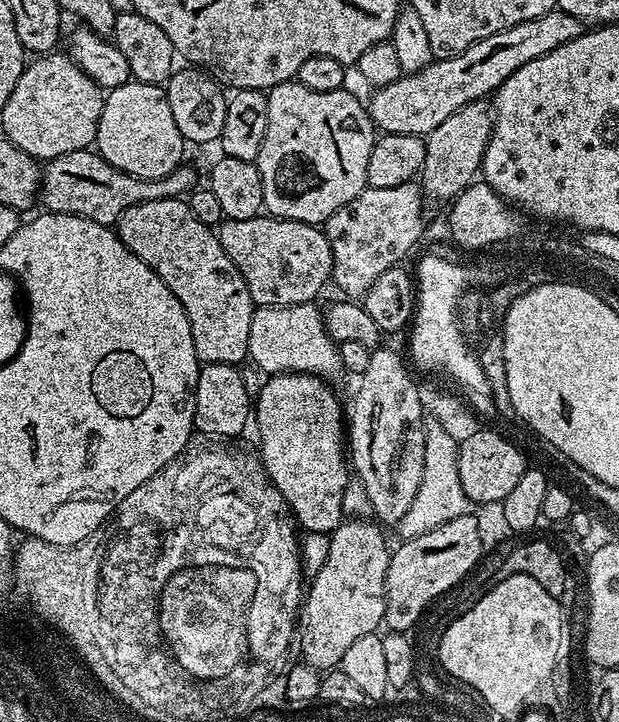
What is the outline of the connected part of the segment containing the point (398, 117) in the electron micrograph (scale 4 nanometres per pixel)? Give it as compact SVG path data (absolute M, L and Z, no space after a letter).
M559 10L530 18L530 22L518 22L518 26L510 26L510 30L490 34L490 38L482 38L466 50L433 59L422 70L402 74L390 82L390 86L375 89L371 93L372 101L369 99L366 104L368 115L381 133L427 137L429 132L442 126L450 114L462 110L462 106L491 97L502 82L518 70L518 66L526 66L526 62L534 62L534 58L542 58L542 54L550 54L550 50L566 46L566 42L578 38L585 31L585 21Z

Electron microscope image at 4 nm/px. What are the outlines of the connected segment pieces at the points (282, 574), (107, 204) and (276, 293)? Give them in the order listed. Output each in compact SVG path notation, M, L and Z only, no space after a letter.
M193 435L181 456L174 457L161 472L154 474L154 478L138 486L134 494L126 494L126 510L142 508L144 516L136 512L122 512L124 507L118 505L115 512L118 518L124 520L120 522L118 518L110 519L132 530L132 552L144 550L144 546L158 536L158 542L162 542L158 550L158 562L166 568L166 572L158 570L158 574L178 576L182 572L190 572L194 564L230 564L244 566L250 570L250 573L242 572L242 586L252 586L252 582L258 582L260 576L261 590L258 590L259 599L256 599L256 604L260 607L268 606L268 612L263 612L260 618L261 624L266 624L266 638L270 632L270 640L266 640L261 649L276 654L284 650L284 643L293 641L294 637L290 635L289 629L298 628L298 609L302 604L301 541L298 536L296 540L298 525L286 498L282 498L282 490L278 490L278 486L270 482L270 474L266 474L259 455L255 451L247 452L244 448L235 448L232 444L235 443L225 442L214 436Z
M83 148L47 161L38 189L38 200L41 205L44 203L43 207L47 211L67 216L85 216L99 224L112 226L130 206L155 200L184 198L197 184L195 170L187 166L175 168L170 174L166 174L166 178L134 178L134 174L126 174L110 166L110 162L102 159L99 152Z
M261 214L241 220L225 219L219 225L218 235L222 250L226 250L230 262L238 266L246 282L253 305L261 308L289 308L299 304L311 304L324 287L329 287L332 278L332 251L323 227Z

